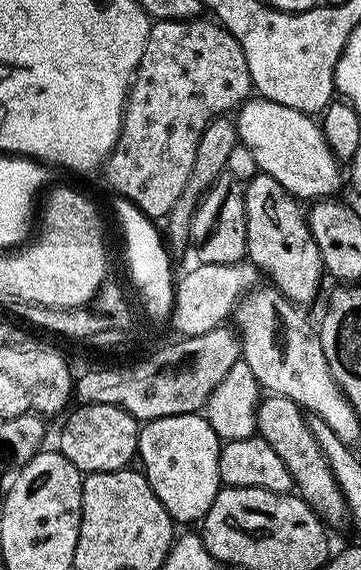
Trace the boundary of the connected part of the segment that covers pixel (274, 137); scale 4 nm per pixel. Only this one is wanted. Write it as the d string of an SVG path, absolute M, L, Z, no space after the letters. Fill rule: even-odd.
M252 96L238 107L233 121L238 141L245 148L249 148L249 152L253 152L253 160L257 160L260 171L273 176L273 180L277 180L277 184L284 186L296 198L300 200L326 198L336 193L335 189L338 188L339 182L341 186L340 159L336 158L335 153L329 148L323 135L322 125L312 115L302 114L300 110L293 108L285 108L285 104L277 104L265 96L259 96L259 98Z

